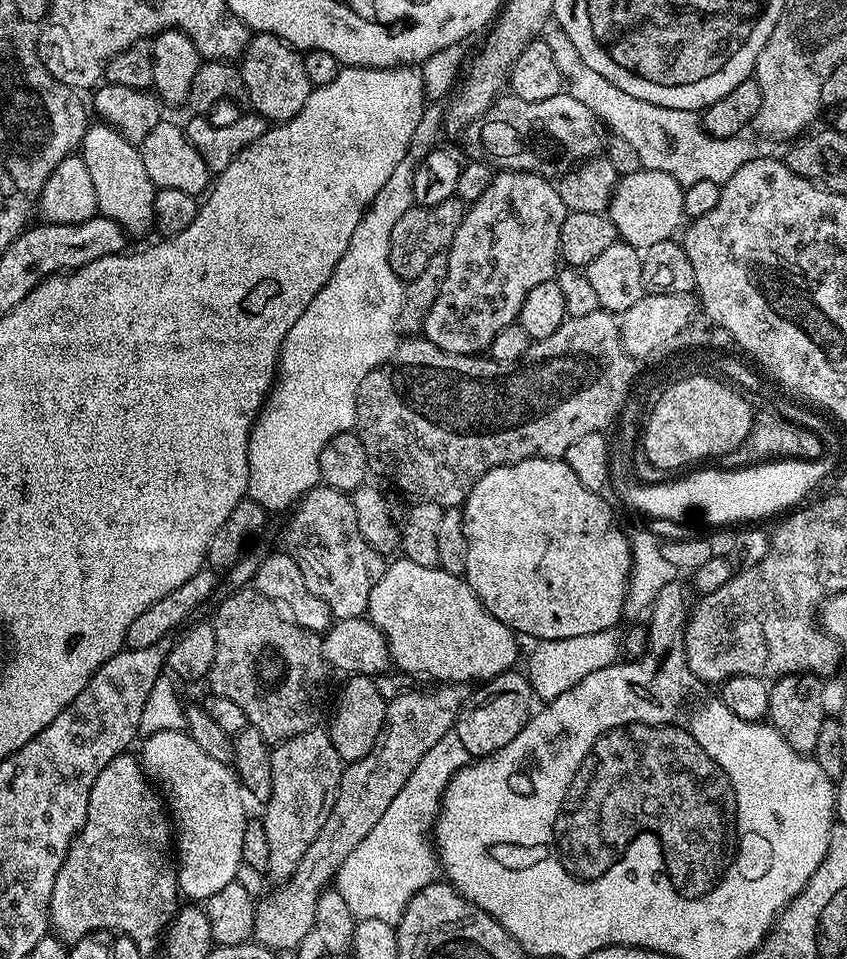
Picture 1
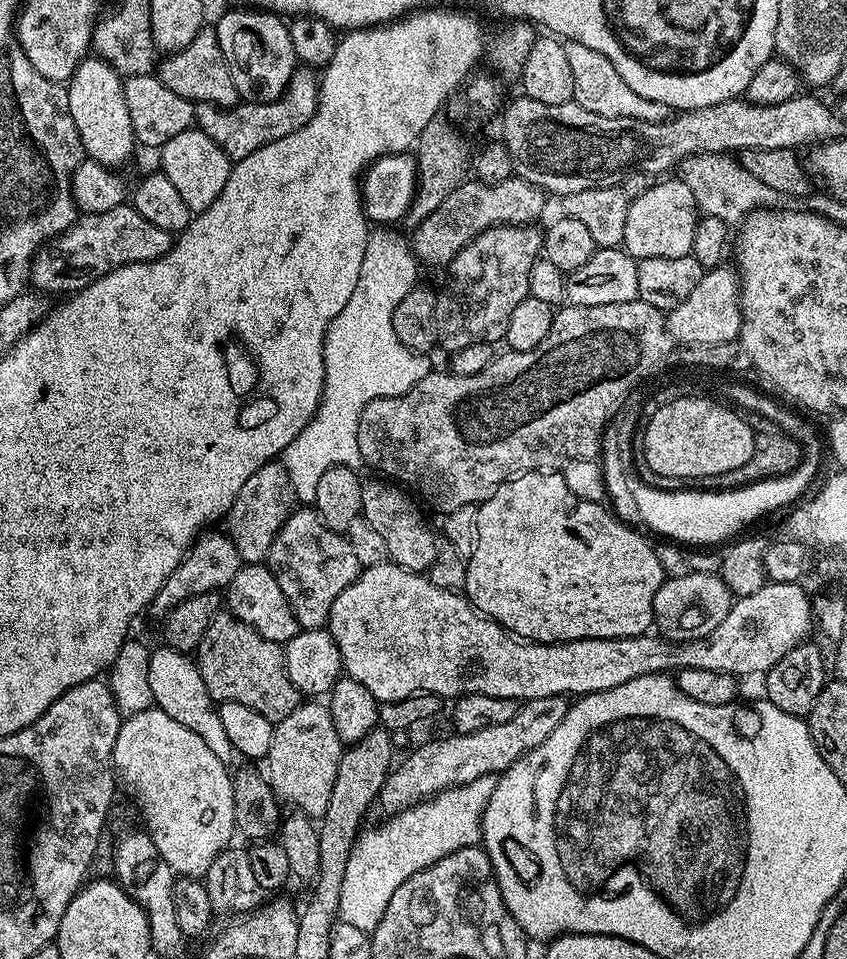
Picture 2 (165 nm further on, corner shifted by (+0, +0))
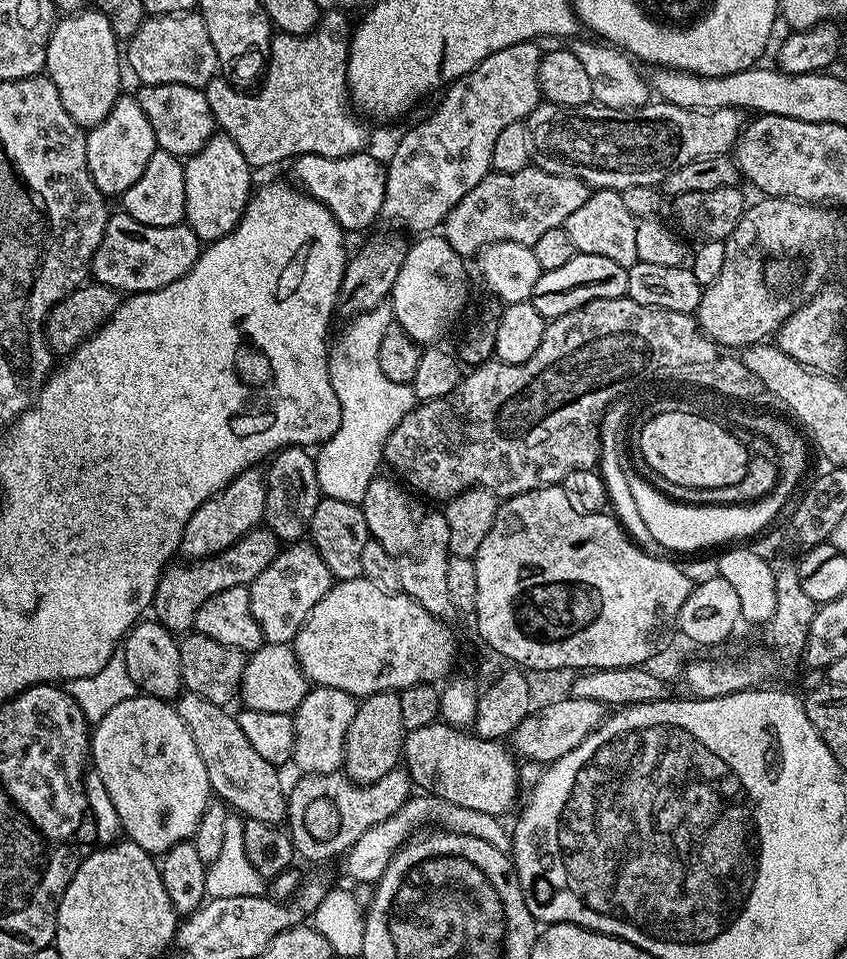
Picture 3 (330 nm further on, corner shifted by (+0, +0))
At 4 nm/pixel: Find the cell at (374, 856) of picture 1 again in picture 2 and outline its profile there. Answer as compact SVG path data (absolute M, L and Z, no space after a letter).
M483 775L472 782L458 785L440 792L436 796L431 796L419 804L407 808L405 811L393 813L384 824L365 829L357 837L355 846L352 847L350 858L346 864L346 875L343 879L341 897L344 899L344 912L348 914L348 922L367 933L371 933L377 928L378 922L386 912L390 899L398 886L420 872L440 861L446 854L457 852L459 849L473 847L481 841L481 822L484 816L485 806L487 806L490 795L494 792L499 780L499 775Z

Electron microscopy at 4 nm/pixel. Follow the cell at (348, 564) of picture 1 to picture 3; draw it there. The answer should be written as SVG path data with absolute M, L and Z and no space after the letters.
M292 542L287 545L247 585L248 597L250 598L250 610L254 614L254 622L262 630L265 641L269 644L291 645L301 626L306 622L310 610L322 602L322 598L332 589L334 577L322 562L318 550L311 542Z

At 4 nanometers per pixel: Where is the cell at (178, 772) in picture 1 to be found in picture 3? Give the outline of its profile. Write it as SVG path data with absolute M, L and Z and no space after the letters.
M137 694L126 698L106 718L95 721L90 732L90 764L98 778L102 778L114 810L118 810L123 835L153 854L169 852L183 840L192 840L202 822L202 814L214 800L206 765L186 722L169 701L159 700L157 696Z

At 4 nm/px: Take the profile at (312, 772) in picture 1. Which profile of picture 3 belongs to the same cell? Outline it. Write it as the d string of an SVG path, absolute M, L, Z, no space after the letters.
M313 687L302 698L294 713L294 750L291 763L297 764L301 773L310 776L325 776L331 772L339 772L344 767L344 747L346 746L346 730L350 730L350 722L354 722L357 697L333 688Z

